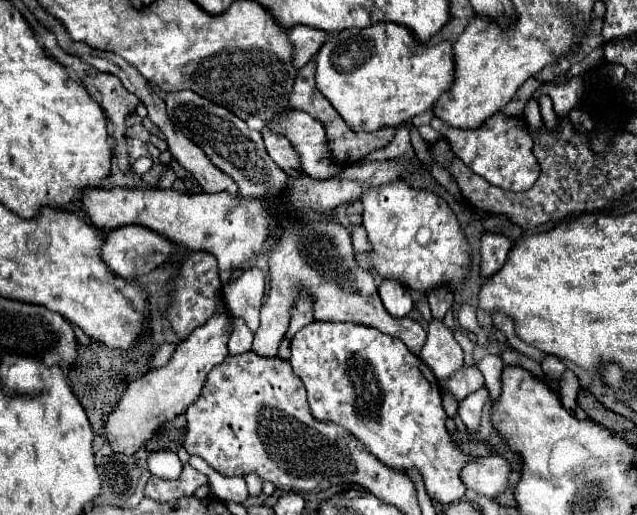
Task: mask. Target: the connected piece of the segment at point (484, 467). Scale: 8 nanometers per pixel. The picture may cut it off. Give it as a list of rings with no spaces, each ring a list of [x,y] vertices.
[[[494,455],[494,457],[480,457],[478,461],[468,463],[460,477],[468,489],[484,495],[488,499],[496,499],[508,489],[508,477],[512,473],[512,465],[508,459]]]

